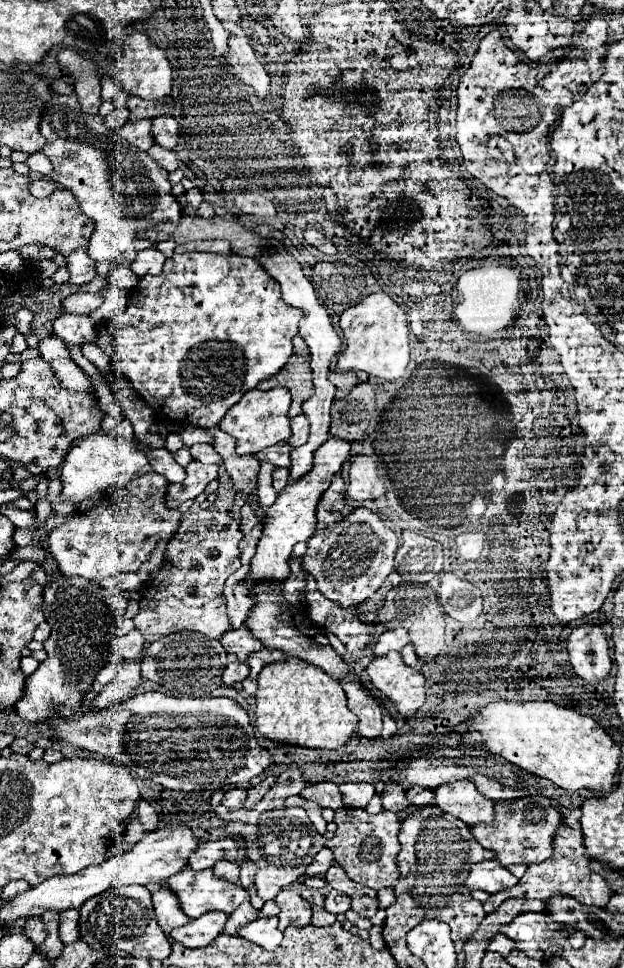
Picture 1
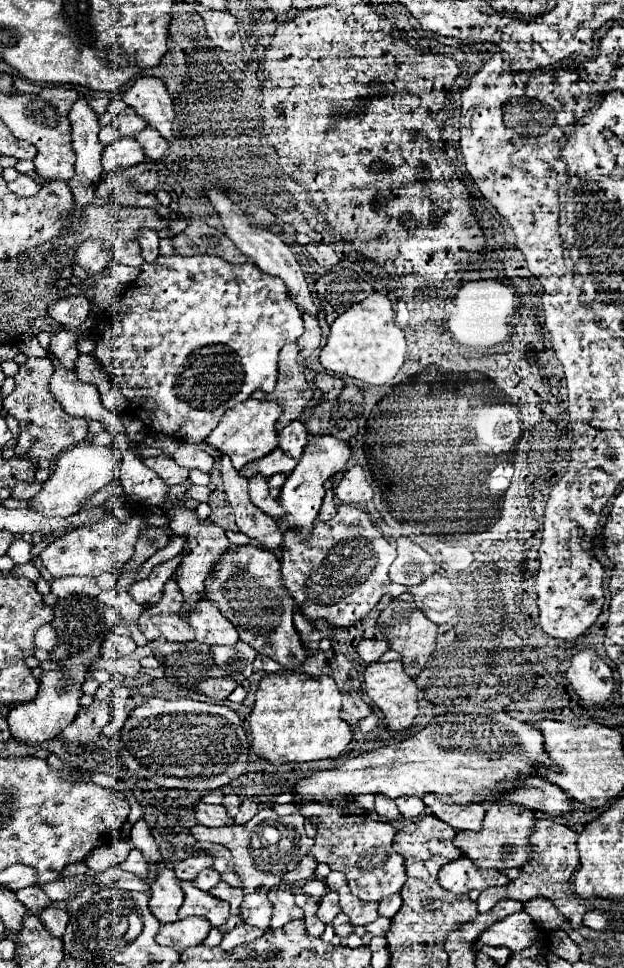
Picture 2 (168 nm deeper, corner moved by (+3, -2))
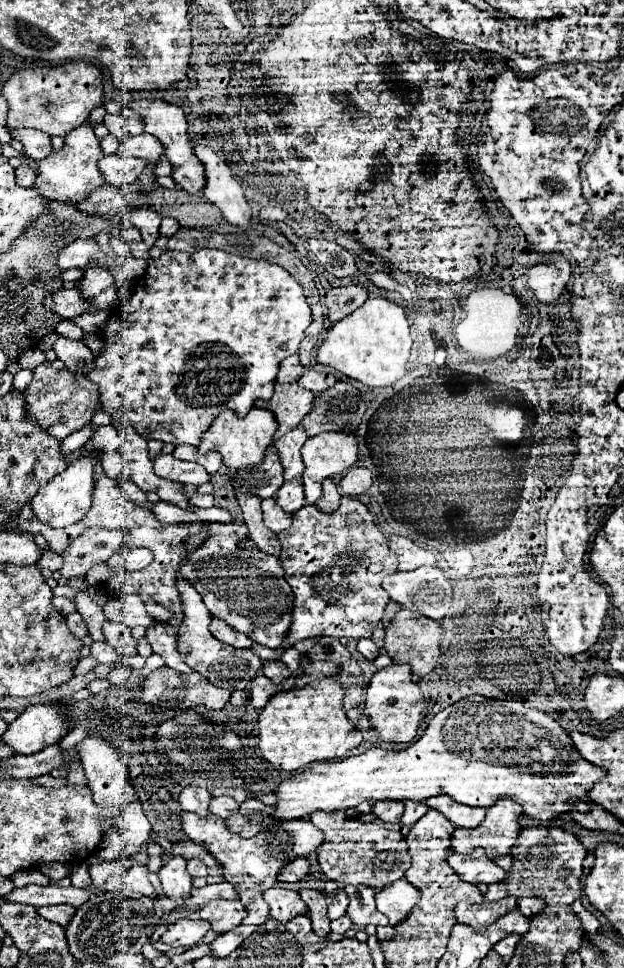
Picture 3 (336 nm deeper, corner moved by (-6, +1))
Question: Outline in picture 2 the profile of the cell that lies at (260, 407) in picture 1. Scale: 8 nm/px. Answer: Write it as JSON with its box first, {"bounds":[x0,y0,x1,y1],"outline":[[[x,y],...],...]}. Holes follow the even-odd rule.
{"bounds":[205,399,281,471],"outline":[[[247,399],[247,401],[239,403],[239,407],[233,407],[231,411],[227,411],[227,415],[223,415],[223,419],[215,427],[215,431],[211,431],[211,435],[207,435],[205,443],[215,447],[221,455],[231,457],[233,467],[239,471],[243,465],[265,457],[267,453],[271,453],[277,447],[275,421],[279,419],[279,415],[281,415],[279,405],[271,405],[269,401]]]}

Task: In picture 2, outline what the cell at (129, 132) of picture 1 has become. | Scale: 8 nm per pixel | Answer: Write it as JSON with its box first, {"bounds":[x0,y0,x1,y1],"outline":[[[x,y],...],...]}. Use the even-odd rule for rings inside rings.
{"bounds":[101,137,145,175],"outline":[[[121,137],[103,149],[101,167],[103,167],[103,173],[107,175],[107,173],[113,173],[117,169],[127,169],[127,167],[133,167],[133,165],[143,163],[143,161],[145,161],[143,149],[139,145],[135,145],[135,139]]]}

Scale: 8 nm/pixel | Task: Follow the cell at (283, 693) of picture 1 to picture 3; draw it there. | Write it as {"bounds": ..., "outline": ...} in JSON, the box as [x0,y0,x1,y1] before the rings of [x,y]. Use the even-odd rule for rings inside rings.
{"bounds":[258,676,362,772],"outline":[[[332,676],[316,680],[304,688],[276,692],[258,718],[258,746],[262,756],[278,770],[294,772],[316,760],[344,758],[362,742],[362,732],[344,712],[344,686]]]}

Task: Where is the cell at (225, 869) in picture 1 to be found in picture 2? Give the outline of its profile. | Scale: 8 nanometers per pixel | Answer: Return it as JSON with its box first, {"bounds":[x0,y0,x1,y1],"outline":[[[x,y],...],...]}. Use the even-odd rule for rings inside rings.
{"bounds":[193,869,221,891],"outline":[[[205,869],[205,871],[201,871],[201,873],[197,875],[197,879],[193,881],[193,885],[199,887],[201,891],[209,891],[209,889],[213,889],[219,881],[221,881],[221,879],[219,879],[219,873],[217,873],[215,869]]]}

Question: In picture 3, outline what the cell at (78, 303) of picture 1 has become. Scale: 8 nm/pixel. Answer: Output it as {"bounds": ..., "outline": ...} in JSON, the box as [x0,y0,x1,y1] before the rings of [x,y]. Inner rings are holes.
{"bounds":[44,288,90,320],"outline":[[[62,288],[60,292],[48,296],[44,300],[44,306],[48,306],[52,312],[56,312],[62,318],[68,318],[68,320],[72,320],[72,318],[90,310],[88,300],[84,300],[84,296],[78,288],[72,288],[72,290]]]}

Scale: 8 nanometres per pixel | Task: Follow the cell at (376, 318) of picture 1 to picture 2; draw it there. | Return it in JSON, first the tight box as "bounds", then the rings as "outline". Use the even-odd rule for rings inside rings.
{"bounds":[319,293,405,385],"outline":[[[371,293],[367,299],[351,305],[337,317],[331,325],[327,345],[321,349],[319,361],[327,371],[365,381],[369,385],[385,385],[401,369],[405,351],[405,333],[395,325],[391,301],[383,293]]]}

